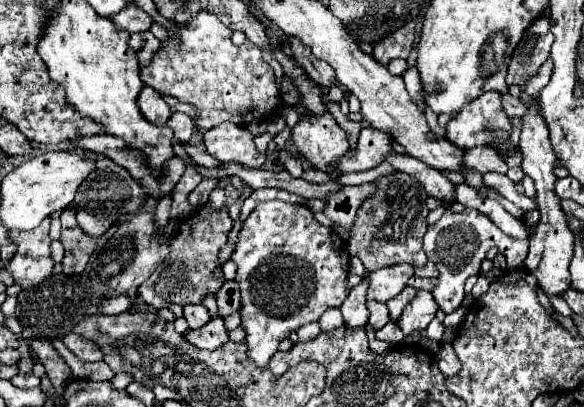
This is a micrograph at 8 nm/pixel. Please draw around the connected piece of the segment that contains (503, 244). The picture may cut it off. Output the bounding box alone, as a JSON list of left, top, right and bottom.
[424,209,530,315]

